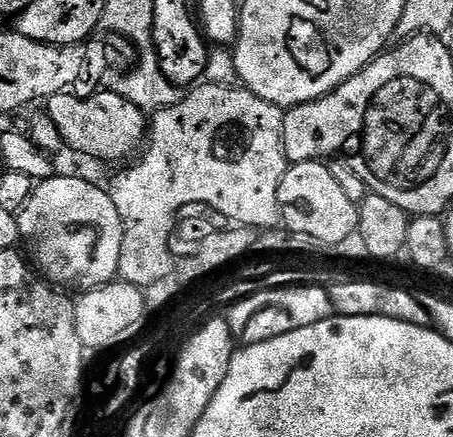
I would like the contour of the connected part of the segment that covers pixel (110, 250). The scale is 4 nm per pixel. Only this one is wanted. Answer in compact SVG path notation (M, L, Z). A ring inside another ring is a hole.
M62 175L48 177L46 181L36 184L33 195L17 216L19 236L25 245L27 241L26 252L34 268L52 285L67 291L72 291L71 289L86 291L100 289L102 285L112 284L118 278L123 223L106 188L98 189L93 182L82 181L79 177L62 177Z

